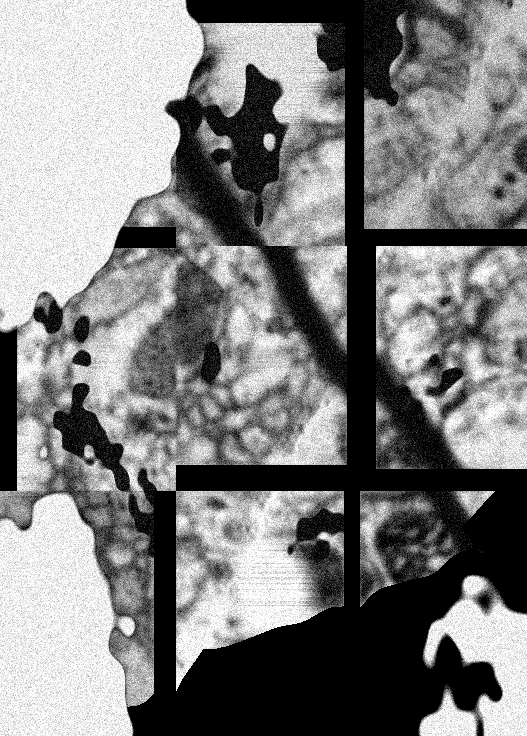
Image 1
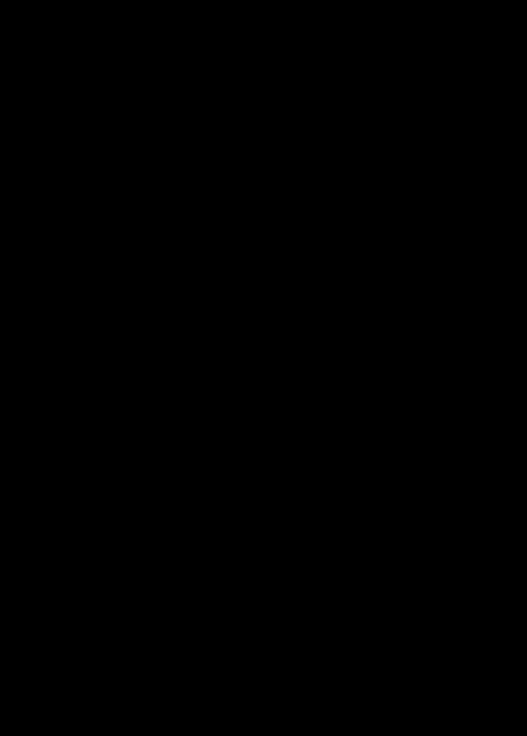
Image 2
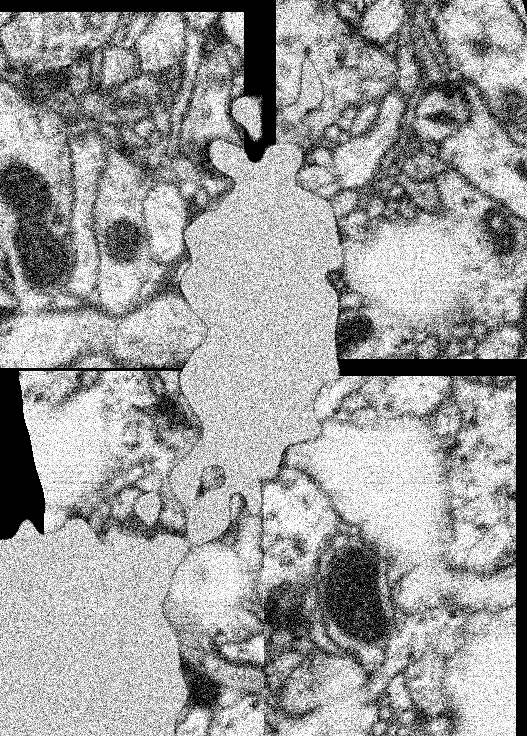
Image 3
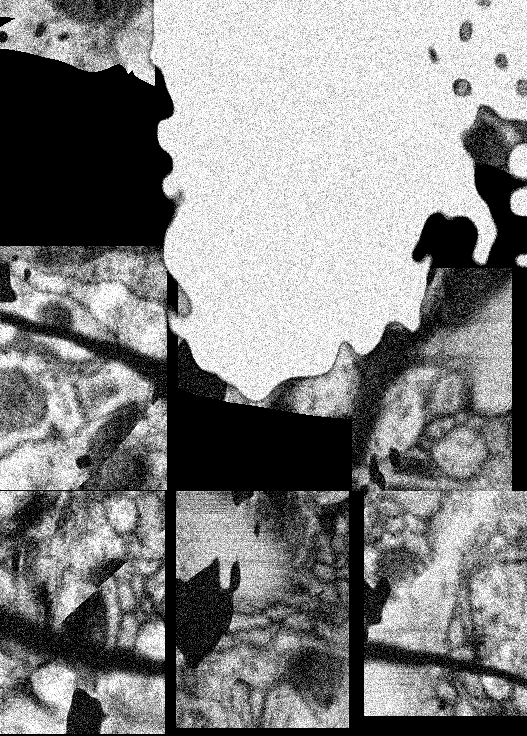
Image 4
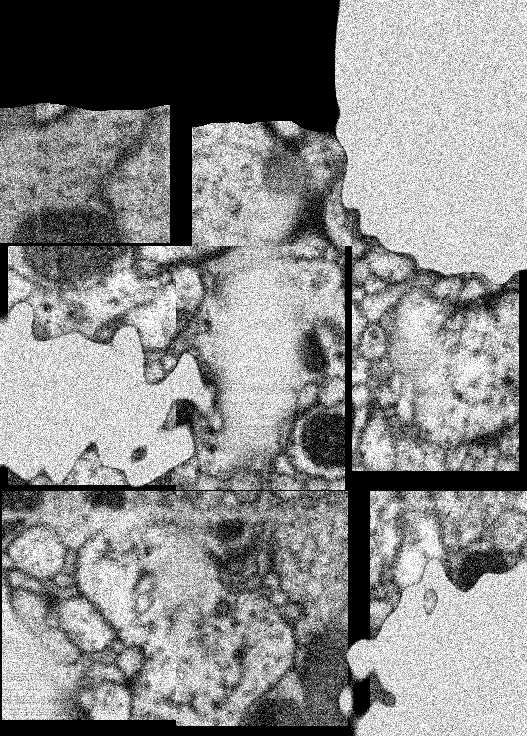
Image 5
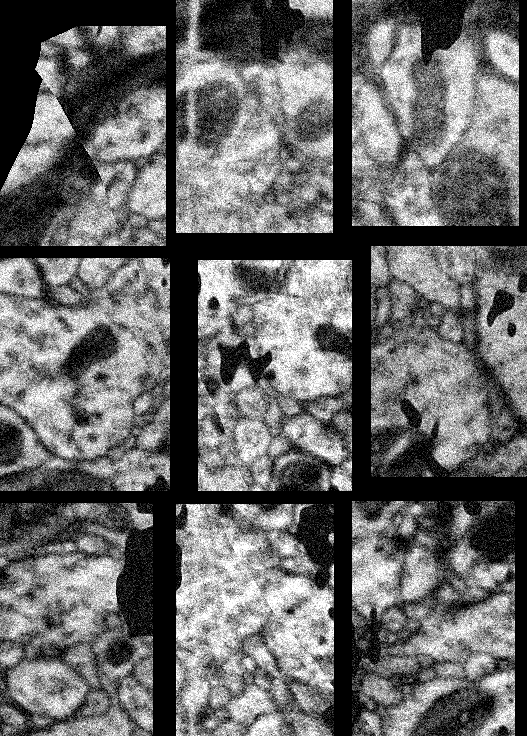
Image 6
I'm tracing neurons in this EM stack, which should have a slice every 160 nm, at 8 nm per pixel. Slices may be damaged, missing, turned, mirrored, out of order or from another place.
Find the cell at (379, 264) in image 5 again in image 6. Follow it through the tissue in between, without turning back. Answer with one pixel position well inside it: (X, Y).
(420, 576)

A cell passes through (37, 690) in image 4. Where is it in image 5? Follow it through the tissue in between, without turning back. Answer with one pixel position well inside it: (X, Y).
(183, 281)

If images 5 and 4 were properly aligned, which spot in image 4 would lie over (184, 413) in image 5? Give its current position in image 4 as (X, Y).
(86, 587)

